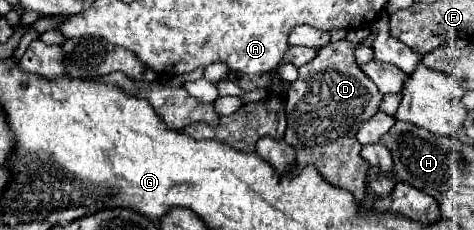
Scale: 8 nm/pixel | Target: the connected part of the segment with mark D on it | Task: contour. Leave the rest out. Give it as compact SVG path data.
M370 33L359 43L339 40L325 44L323 48L319 48L317 56L311 62L299 68L299 78L289 84L285 98L285 140L297 150L295 166L317 166L325 180L329 180L333 186L351 190L359 202L363 202L365 198L365 176L369 164L359 156L361 144L357 142L355 134L363 126L363 122L379 110L381 96L377 86L357 66L353 52L361 44L371 46L374 39L375 34Z

